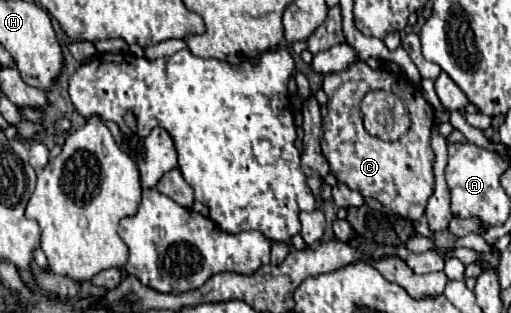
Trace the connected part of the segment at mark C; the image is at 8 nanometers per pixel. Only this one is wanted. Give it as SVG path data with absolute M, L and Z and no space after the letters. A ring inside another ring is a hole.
M364 61L354 63L346 71L328 73L324 77L322 89L328 95L328 115L324 117L324 137L322 137L322 153L330 163L330 173L350 189L362 193L366 199L376 199L390 211L410 221L416 221L424 215L428 197L434 191L434 173L432 161L434 153L430 147L430 135L434 127L434 109L424 99L420 87L414 87L400 79L390 69L370 69ZM368 91L392 91L398 93L406 103L412 125L406 135L398 141L382 141L372 137L364 125L360 115L360 101Z

